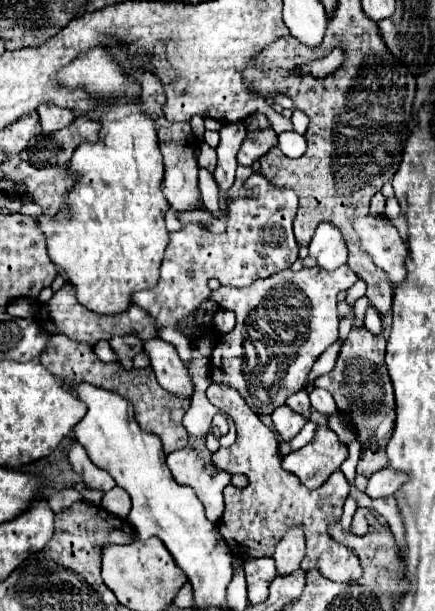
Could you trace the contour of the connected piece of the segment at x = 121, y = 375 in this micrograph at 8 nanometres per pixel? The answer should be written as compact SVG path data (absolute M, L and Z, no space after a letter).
M60 334L48 338L46 350L40 354L40 362L42 362L44 368L48 368L60 380L88 382L92 386L118 392L120 396L128 398L134 404L136 420L138 420L140 428L158 434L162 438L166 454L170 454L178 448L184 448L188 444L188 432L186 432L186 428L182 428L182 416L184 416L186 408L190 406L190 402L188 400L178 400L176 396L170 396L170 392L166 392L158 384L158 380L154 376L154 370L150 366L148 368L134 368L132 372L126 372L118 362L110 362L110 364L102 362L94 354L90 344L82 344L82 342L76 342L68 336L60 336Z

